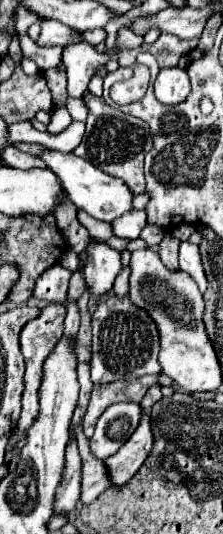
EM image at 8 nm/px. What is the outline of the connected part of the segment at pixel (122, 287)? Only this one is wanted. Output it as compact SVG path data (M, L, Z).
M124 266L122 272L116 276L116 282L114 282L114 292L118 296L126 296L128 294L128 276L130 276L130 266Z

